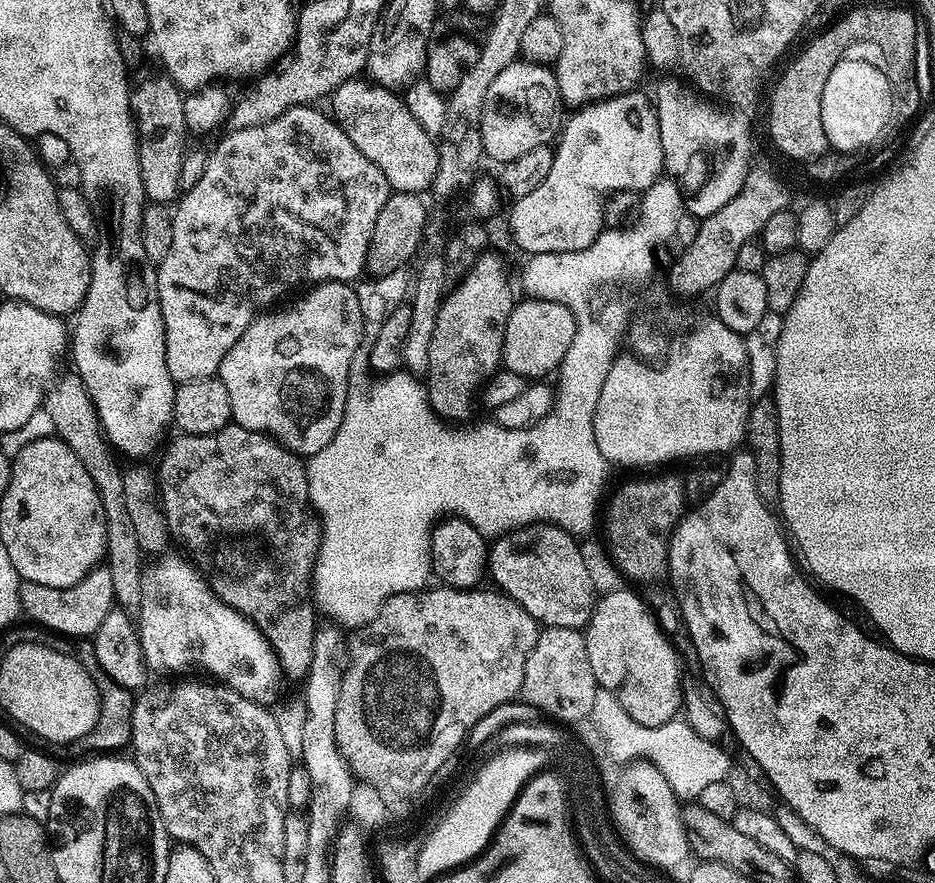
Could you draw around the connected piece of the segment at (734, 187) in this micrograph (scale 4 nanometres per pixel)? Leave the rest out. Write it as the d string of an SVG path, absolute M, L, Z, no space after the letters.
M660 80L656 84L654 107L662 134L664 166L667 175L680 185L687 215L697 218L722 210L742 190L742 182L753 163L752 132L747 118L715 106L720 107L697 94L687 83Z

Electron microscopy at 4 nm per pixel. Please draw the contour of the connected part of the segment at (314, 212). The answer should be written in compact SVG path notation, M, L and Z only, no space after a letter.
M316 106L291 108L286 110L286 114L274 118L274 122L250 126L237 132L229 131L228 136L217 142L216 149L207 153L206 170L202 170L202 179L195 184L194 190L179 197L172 214L174 242L170 245L170 254L162 258L156 269L158 298L166 338L166 370L170 370L170 378L176 384L215 377L219 373L220 363L226 358L234 342L238 342L238 338L242 338L244 331L252 325L252 321L265 310L279 305L279 300L290 295L295 288L304 290L329 281L356 282L361 279L368 263L368 247L374 234L374 224L378 222L378 214L382 214L382 206L386 206L390 189L382 170L378 170L378 166L370 162L370 158L366 158L366 154L362 154L362 150L358 150L358 146L354 146L350 138L346 138L346 134L327 111L319 112L318 109Z

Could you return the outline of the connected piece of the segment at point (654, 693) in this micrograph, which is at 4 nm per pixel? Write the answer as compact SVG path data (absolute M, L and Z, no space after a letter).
M631 590L601 595L583 634L590 670L594 670L597 685L612 695L635 722L640 722L642 726L660 727L677 719L682 708L682 661L676 655L676 647L668 641L667 633L660 628L651 607L648 609Z

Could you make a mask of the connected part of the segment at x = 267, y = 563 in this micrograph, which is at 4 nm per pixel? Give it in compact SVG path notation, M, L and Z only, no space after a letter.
M231 423L214 434L205 436L177 435L177 440L163 449L164 457L160 460L160 469L155 469L156 486L158 489L158 507L164 512L169 537L181 540L188 547L190 555L196 559L195 567L206 574L209 588L213 594L224 600L229 607L240 612L252 625L268 640L268 645L276 652L280 660L280 671L297 682L303 681L308 674L308 667L314 658L314 638L318 627L316 620L317 605L314 603L314 573L316 571L316 557L320 555L322 539L322 520L316 508L313 507L308 485L308 465L295 452L290 451L285 444L281 444L274 436L267 436L265 432L246 430L241 424Z

